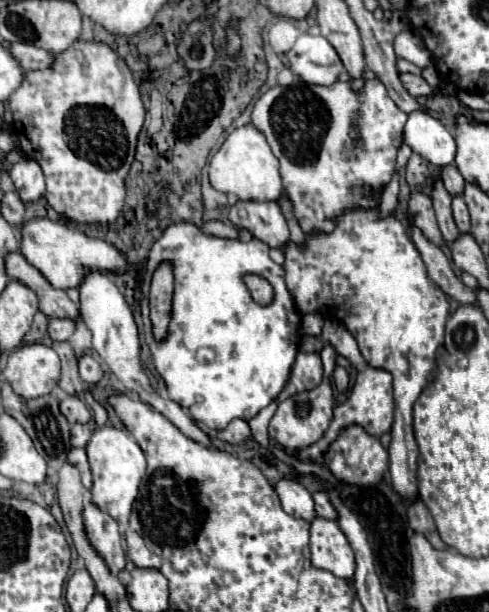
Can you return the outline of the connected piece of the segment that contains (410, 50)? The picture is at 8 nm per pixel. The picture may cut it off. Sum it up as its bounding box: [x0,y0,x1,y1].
[395,31,431,69]

